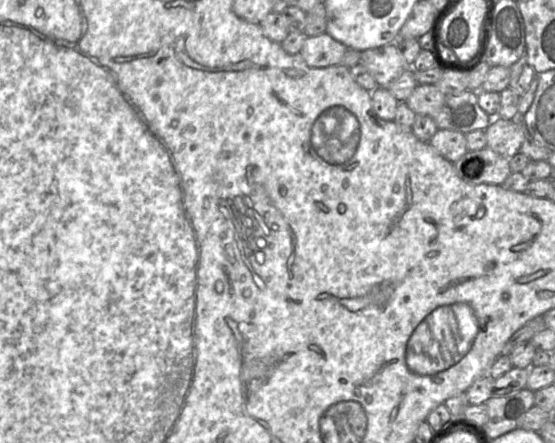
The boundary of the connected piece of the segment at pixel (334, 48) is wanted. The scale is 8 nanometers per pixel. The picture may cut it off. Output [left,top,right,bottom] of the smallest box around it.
[300,32,347,67]

